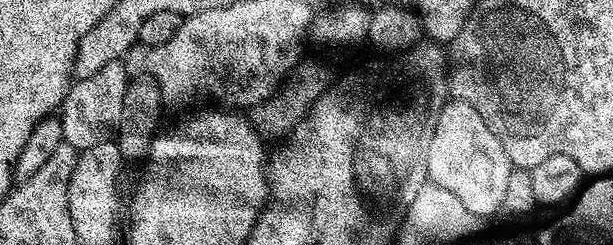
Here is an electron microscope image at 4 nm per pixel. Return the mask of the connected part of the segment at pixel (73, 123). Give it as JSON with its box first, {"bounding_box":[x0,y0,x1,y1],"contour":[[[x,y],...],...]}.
{"bounding_box":[57,60,128,151],"contour":[[[123,60],[105,64],[105,68],[99,69],[94,76],[72,81],[57,114],[62,141],[78,151],[93,148],[93,144],[112,141],[119,133],[128,81],[127,63]]]}

